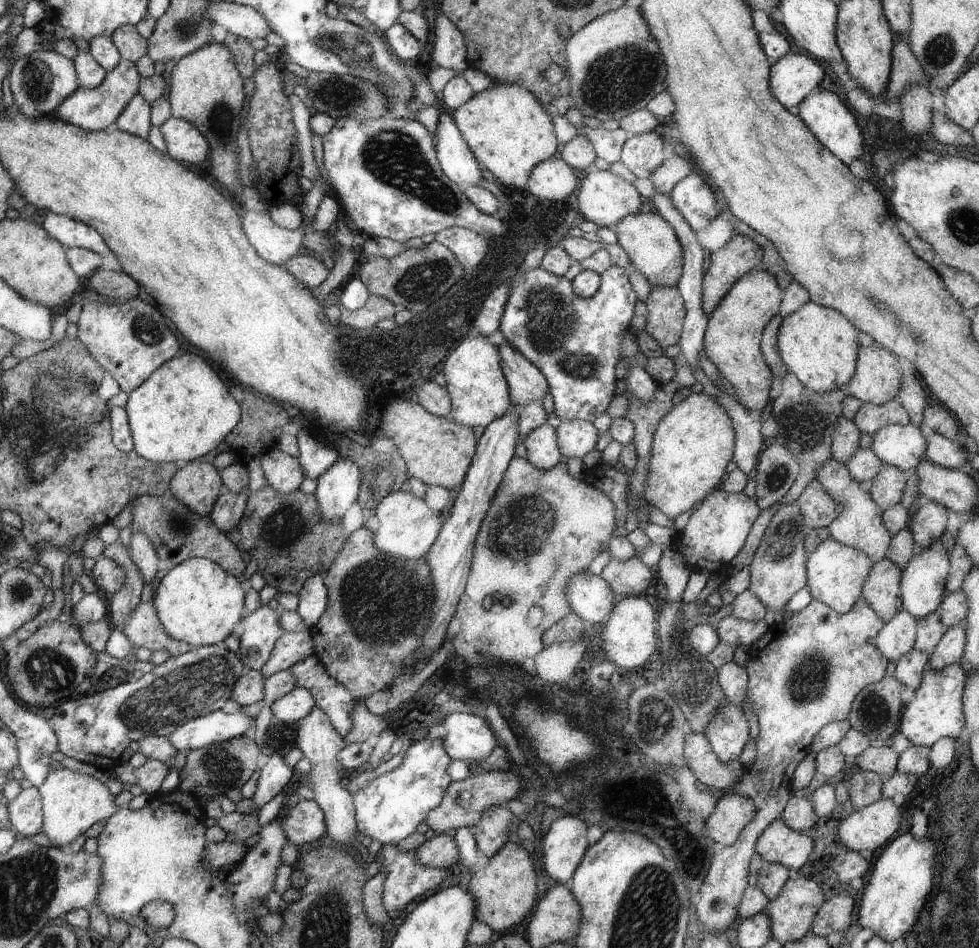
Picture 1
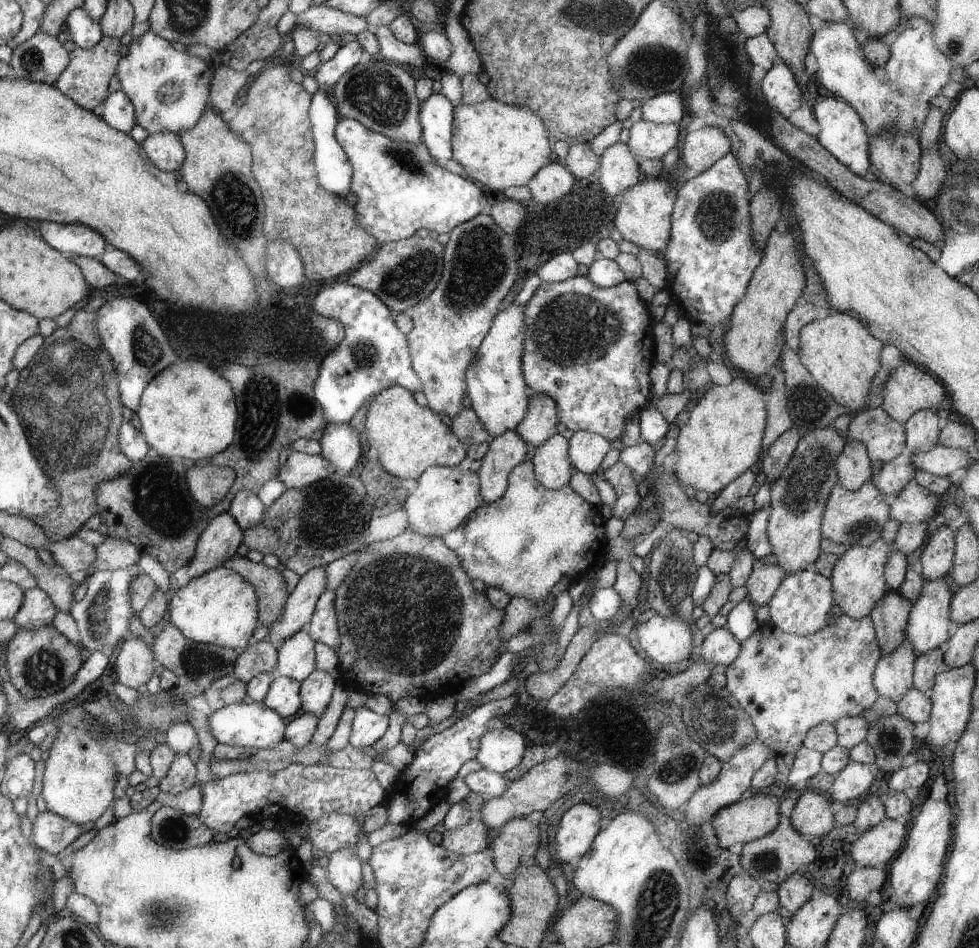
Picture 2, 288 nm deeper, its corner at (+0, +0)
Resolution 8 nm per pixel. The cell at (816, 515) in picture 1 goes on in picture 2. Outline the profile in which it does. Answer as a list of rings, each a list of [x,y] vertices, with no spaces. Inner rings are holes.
[[[865,482],[857,492],[833,486],[821,514],[821,540],[831,540],[843,548],[869,546],[881,538],[885,522],[889,522],[889,500],[871,482]]]

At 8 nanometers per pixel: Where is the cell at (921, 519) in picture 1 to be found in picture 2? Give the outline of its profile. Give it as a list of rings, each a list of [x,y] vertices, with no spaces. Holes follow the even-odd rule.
[[[939,526],[921,548],[917,570],[923,576],[923,580],[943,578],[951,570],[953,552],[955,552],[953,530],[949,526]]]

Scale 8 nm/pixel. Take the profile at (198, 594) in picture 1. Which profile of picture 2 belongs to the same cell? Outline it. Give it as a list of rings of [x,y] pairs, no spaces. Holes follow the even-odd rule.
[[[219,566],[191,578],[185,588],[175,590],[167,608],[169,622],[171,626],[177,626],[177,630],[189,638],[189,642],[243,652],[249,636],[259,626],[255,594],[257,592],[253,586],[249,586],[249,582],[245,582],[245,578]]]

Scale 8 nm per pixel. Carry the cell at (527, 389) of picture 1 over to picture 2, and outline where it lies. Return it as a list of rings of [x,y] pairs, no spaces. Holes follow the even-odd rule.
[[[527,386],[527,396],[529,396],[527,412],[521,418],[521,422],[515,426],[515,432],[533,450],[541,446],[541,442],[545,442],[549,436],[557,434],[559,420],[555,404],[549,400],[549,396],[535,394],[533,390],[529,390],[529,386]]]

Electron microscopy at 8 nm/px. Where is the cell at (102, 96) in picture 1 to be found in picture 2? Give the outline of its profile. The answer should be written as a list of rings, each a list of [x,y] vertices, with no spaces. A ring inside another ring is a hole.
[[[103,36],[95,46],[87,48],[87,50],[83,50],[83,48],[71,50],[69,68],[65,68],[65,72],[61,72],[61,78],[57,80],[57,84],[53,84],[53,88],[59,90],[61,94],[65,94],[65,98],[75,102],[83,110],[93,112],[93,108],[97,108],[109,96],[109,80],[117,74],[117,62],[121,58],[119,46],[121,46],[121,42],[117,38]]]

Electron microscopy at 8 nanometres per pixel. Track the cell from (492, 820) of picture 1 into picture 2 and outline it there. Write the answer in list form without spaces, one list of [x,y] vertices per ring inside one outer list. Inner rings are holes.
[[[527,818],[507,820],[499,828],[499,834],[491,840],[489,848],[493,852],[493,864],[499,876],[511,882],[521,858],[535,858],[539,848],[539,828],[531,826]]]

